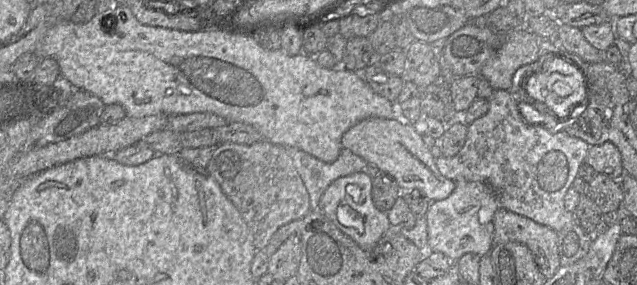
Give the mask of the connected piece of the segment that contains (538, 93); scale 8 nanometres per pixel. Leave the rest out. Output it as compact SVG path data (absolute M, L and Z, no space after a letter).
M559 71L531 73L527 75L526 81L525 89L528 95L543 103L539 105L545 104L553 113L559 115L566 114L586 95L575 76Z

